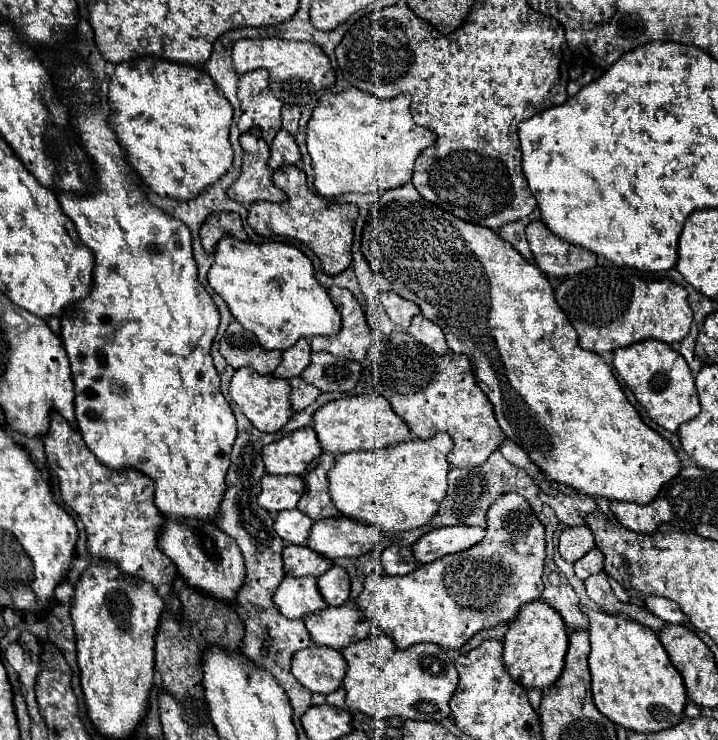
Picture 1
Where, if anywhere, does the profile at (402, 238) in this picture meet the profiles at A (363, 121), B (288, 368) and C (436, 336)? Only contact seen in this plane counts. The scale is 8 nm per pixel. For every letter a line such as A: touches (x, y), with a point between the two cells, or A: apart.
A: touches (397, 187)
B: apart
C: touches (439, 328)

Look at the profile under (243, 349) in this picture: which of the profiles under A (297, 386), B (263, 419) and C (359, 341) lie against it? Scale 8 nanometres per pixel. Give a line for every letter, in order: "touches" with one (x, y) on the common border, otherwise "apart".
A: apart
B: touches (255, 370)
C: apart

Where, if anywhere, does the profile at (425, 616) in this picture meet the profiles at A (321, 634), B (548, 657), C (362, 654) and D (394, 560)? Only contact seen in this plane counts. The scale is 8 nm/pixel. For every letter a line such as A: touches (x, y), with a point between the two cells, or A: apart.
A: touches (363, 611)
B: touches (521, 606)
C: touches (413, 644)
D: touches (401, 576)

